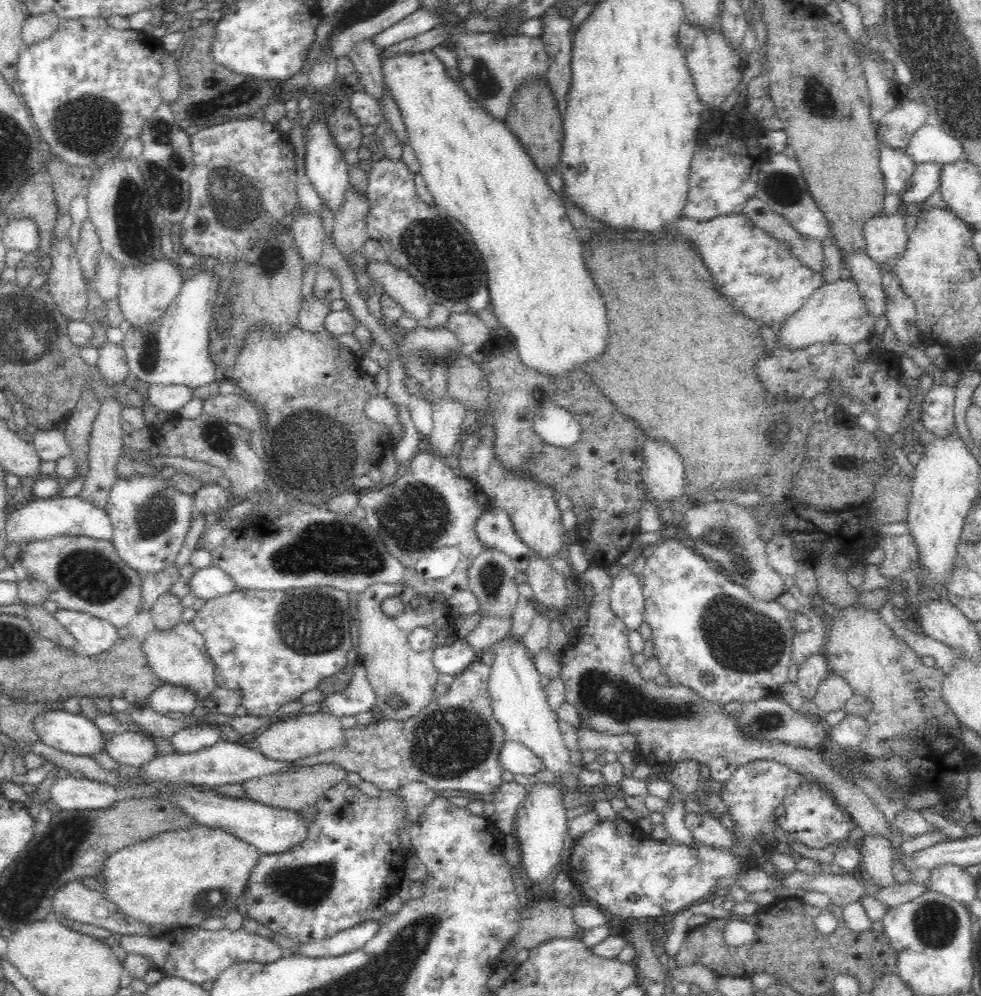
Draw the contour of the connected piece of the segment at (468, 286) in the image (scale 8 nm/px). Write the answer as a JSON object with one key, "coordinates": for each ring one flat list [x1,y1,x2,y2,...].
{"coordinates":[[385,156,372,165,367,178,367,199,369,200,369,212,366,219,367,233,370,239,378,240,385,250,387,260,399,269,410,273,416,282,420,283,432,303,443,304,451,312,468,312,475,314,488,306,488,279,486,267,476,248,472,237,466,232,462,223,450,221,442,210,436,206,430,206,423,202,414,188,415,173,400,159,392,161]]}

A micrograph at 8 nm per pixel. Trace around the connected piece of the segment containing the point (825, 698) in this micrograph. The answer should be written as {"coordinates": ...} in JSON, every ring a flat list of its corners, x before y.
{"coordinates":[[830,673,818,688,815,704,824,715,842,709,846,701,854,695,846,680,840,675]]}

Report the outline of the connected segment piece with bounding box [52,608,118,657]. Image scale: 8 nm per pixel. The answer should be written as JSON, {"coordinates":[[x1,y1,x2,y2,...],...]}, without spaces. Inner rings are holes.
{"coordinates":[[58,608,52,617,76,639,75,650,80,655,96,657,118,640,114,625,88,613]]}

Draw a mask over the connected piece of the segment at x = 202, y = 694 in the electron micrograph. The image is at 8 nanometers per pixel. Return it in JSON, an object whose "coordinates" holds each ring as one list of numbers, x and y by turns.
{"coordinates":[[180,621,176,626,165,631,156,631,154,628,143,642,142,648,157,678,164,684,188,688,196,693,198,704,201,705,201,702,218,688,215,666,206,653,204,637,194,629,192,622]]}

